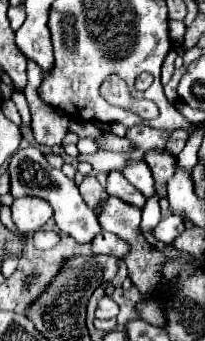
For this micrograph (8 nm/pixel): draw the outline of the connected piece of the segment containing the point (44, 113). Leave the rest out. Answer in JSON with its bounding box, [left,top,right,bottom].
[24,59,70,145]

